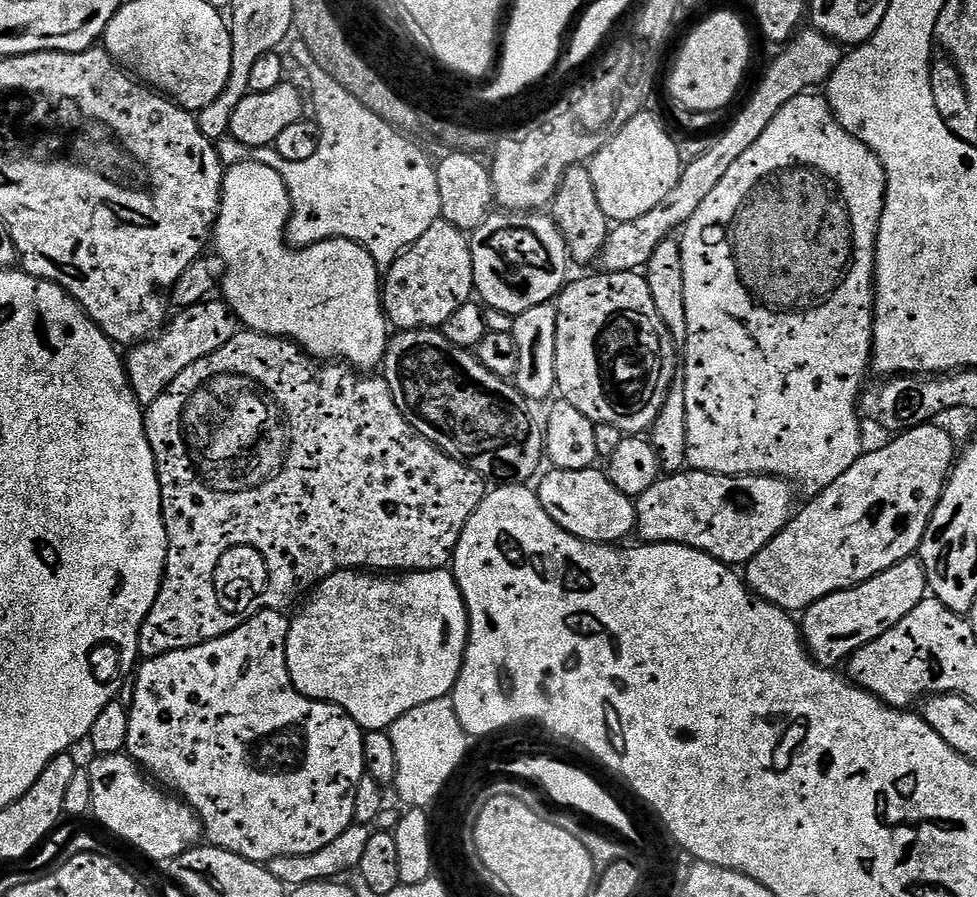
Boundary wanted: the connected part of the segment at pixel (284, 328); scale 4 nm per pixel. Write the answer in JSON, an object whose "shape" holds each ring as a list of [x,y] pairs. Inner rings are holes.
{"shape":[[[249,158],[225,171],[220,213],[214,229],[215,255],[226,265],[222,277],[224,303],[245,329],[291,338],[317,358],[339,358],[360,370],[375,369],[372,367],[383,361],[390,339],[390,325],[382,303],[381,269],[368,251],[352,240],[323,240],[309,248],[289,246],[286,233],[291,216],[292,203],[286,186],[270,166],[262,166]]]}

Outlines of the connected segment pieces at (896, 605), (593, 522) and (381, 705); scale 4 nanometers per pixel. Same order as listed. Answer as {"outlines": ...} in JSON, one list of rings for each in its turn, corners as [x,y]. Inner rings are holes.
{"outlines":[[[[907,556],[902,562],[890,566],[890,570],[882,570],[882,574],[866,582],[838,590],[805,608],[802,635],[809,652],[825,665],[836,666],[839,660],[847,661],[862,646],[898,626],[906,614],[914,611],[918,599],[916,572],[918,576],[917,557]]],[[[596,466],[578,471],[549,469],[550,472],[541,480],[539,486],[536,486],[536,493],[550,518],[558,522],[564,530],[574,534],[579,541],[606,546],[623,541],[620,539],[637,529],[637,510],[633,497],[622,494],[606,476],[602,476],[601,469],[600,472],[598,469]]],[[[449,567],[380,576],[344,569],[326,577],[309,593],[300,614],[293,615],[292,641],[285,646],[294,689],[308,699],[344,708],[364,732],[387,731],[414,706],[448,696],[462,670],[470,626],[466,604]]]]}

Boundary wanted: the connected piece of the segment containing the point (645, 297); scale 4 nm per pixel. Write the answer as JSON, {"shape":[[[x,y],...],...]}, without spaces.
{"shape":[[[601,271],[600,276],[584,276],[581,280],[573,279],[565,283],[558,299],[555,301],[558,314],[558,334],[556,335],[556,387],[559,395],[571,406],[580,410],[586,418],[594,424],[609,423],[617,427],[623,434],[644,434],[651,429],[653,422],[660,413],[658,397],[661,395],[660,383],[664,376],[672,372],[672,367],[678,364],[678,344],[673,340],[666,322],[662,322],[662,314],[658,314],[658,306],[654,306],[654,297],[650,294],[647,279],[640,272],[606,272]]]}

